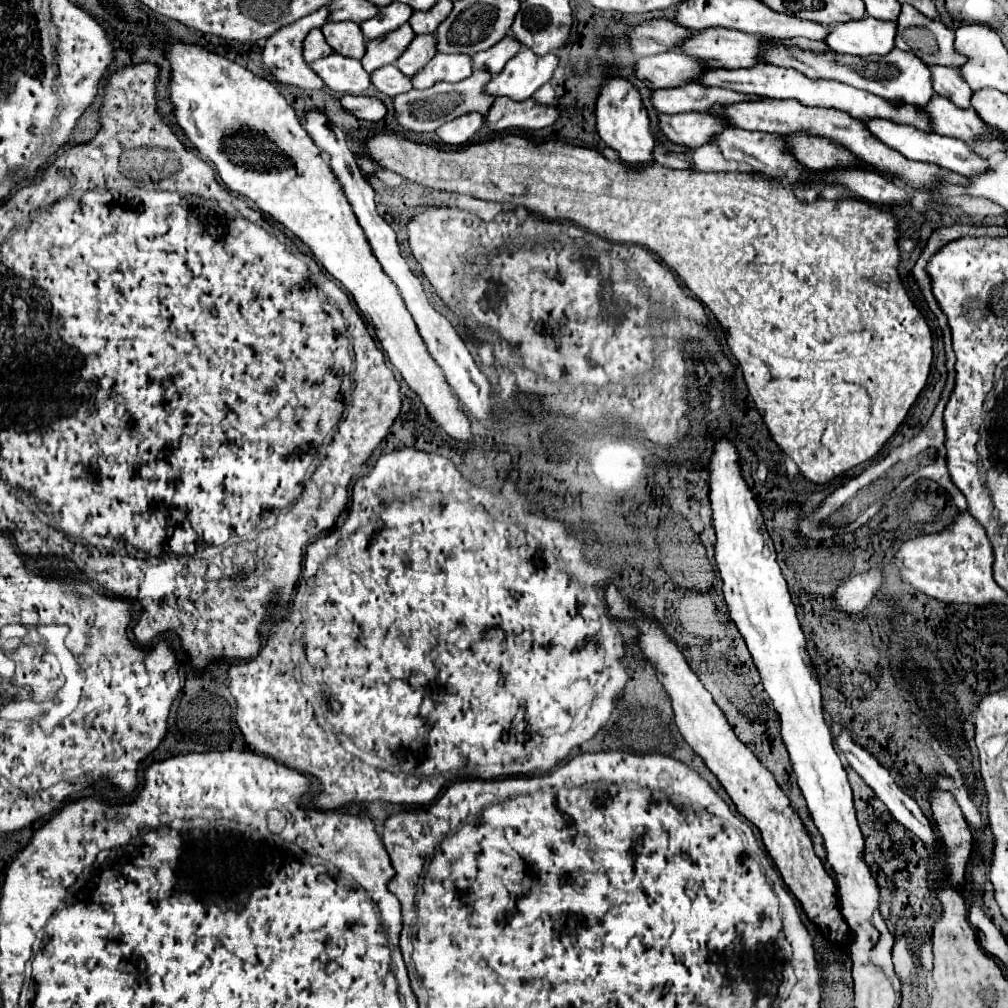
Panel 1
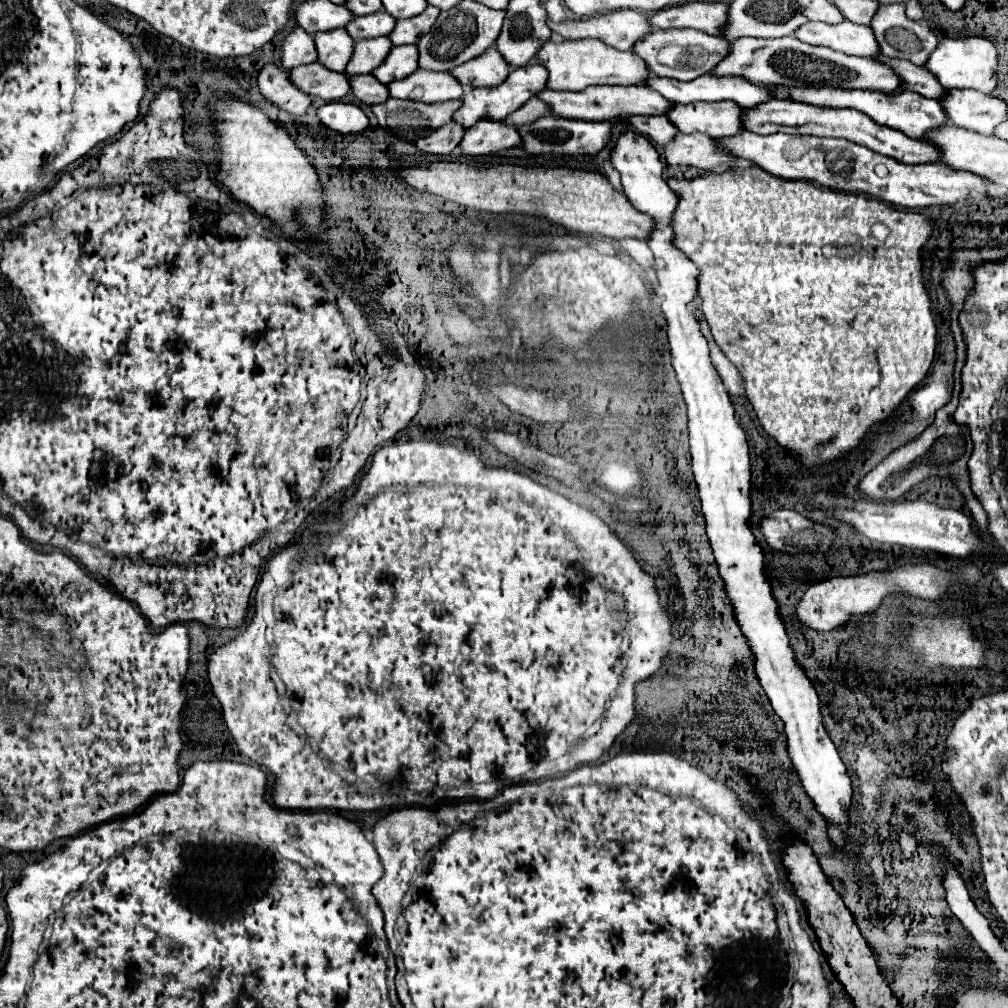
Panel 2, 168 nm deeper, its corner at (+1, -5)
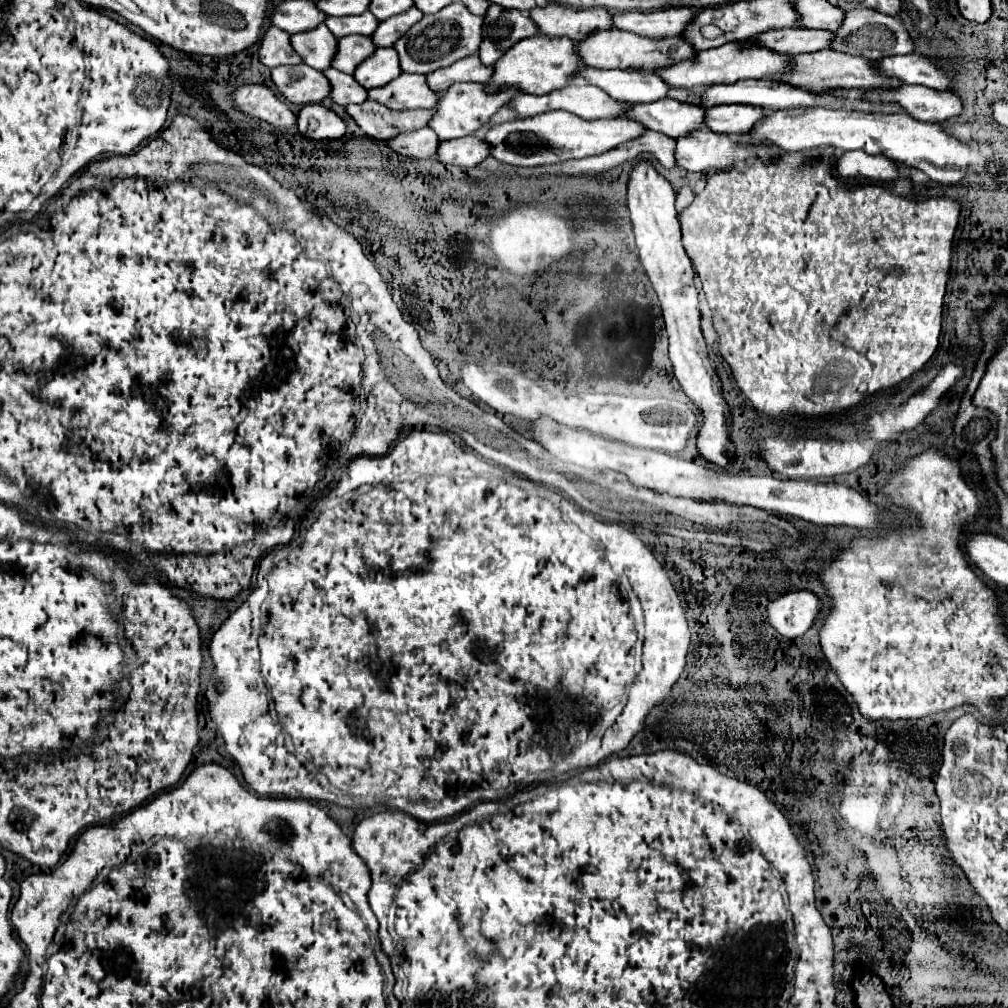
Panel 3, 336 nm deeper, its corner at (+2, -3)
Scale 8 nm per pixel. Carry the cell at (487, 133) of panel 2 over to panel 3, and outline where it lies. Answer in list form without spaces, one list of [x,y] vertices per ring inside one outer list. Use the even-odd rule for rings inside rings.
[[[464,136],[464,138],[456,138],[456,140],[444,140],[438,144],[438,150],[434,154],[434,160],[442,162],[442,164],[460,166],[462,170],[474,168],[484,158],[488,158],[486,146],[482,146],[482,142],[472,138],[472,136]]]

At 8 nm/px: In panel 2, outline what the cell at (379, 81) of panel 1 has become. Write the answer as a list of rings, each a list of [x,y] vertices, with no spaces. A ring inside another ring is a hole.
[[[373,74],[353,76],[349,80],[351,80],[353,94],[359,100],[363,100],[365,104],[383,104],[389,100],[389,88],[385,84],[381,84]]]

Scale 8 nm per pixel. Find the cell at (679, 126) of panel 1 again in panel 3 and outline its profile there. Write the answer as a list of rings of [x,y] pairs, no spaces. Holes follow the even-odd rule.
[[[562,110],[526,118],[526,120],[512,120],[498,126],[492,126],[488,134],[482,138],[490,146],[490,156],[498,162],[506,162],[510,166],[546,166],[546,164],[558,164],[564,160],[574,158],[586,158],[594,154],[604,154],[606,150],[612,150],[614,146],[636,138],[636,134],[642,134],[642,126],[634,126],[634,122],[626,122],[626,118],[608,118],[608,120],[578,120]]]

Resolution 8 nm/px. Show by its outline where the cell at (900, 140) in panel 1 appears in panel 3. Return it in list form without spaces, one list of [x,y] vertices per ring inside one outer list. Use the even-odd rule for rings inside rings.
[[[714,106],[706,110],[704,126],[710,132],[716,134],[728,134],[728,136],[744,136],[748,130],[754,128],[754,124],[762,120],[762,110],[752,106]]]

